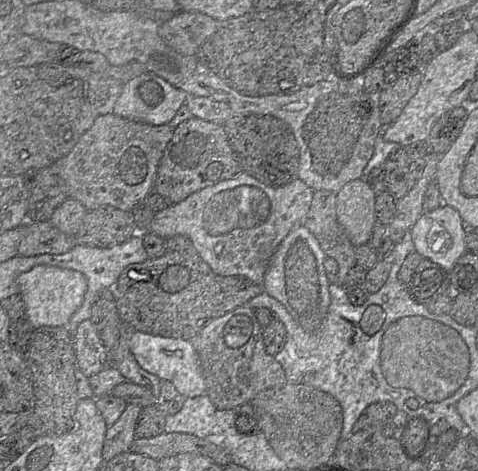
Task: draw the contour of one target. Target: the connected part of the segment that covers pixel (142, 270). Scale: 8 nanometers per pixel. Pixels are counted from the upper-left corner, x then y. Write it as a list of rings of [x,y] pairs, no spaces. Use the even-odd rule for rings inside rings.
[[[166,248],[159,257],[147,258],[141,263],[127,266],[118,276],[112,289],[119,316],[125,327],[154,336],[183,340],[191,340],[205,324],[246,305],[264,291],[263,285],[255,284],[245,277],[215,274],[196,249],[186,252]]]

